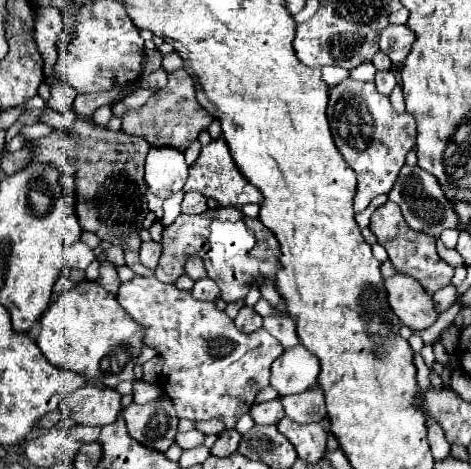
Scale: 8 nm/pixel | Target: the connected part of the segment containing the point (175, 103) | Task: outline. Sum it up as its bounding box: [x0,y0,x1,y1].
[122,71,212,151]

